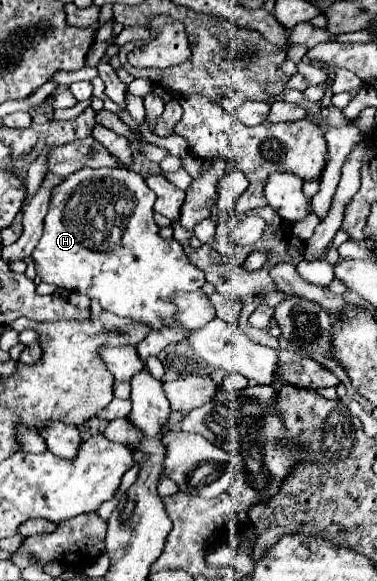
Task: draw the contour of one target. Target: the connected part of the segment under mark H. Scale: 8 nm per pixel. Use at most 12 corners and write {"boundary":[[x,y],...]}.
{"boundary":[[130,169],[54,187],[42,281],[152,329],[206,279]]}

